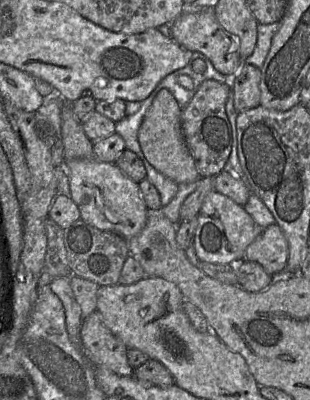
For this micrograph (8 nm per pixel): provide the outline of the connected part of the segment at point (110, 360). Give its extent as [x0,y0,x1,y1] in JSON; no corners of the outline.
[81,310,134,376]

